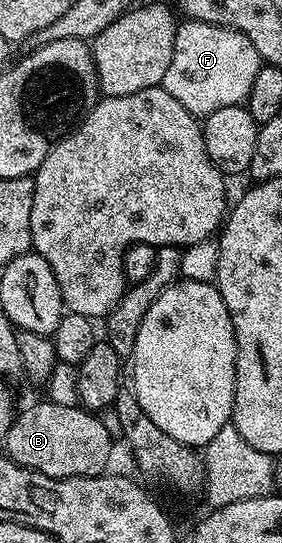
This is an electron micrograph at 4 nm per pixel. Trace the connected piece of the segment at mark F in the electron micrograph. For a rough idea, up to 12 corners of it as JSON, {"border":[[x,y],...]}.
{"border":[[187,19],[161,87],[206,119],[246,102],[260,64],[235,29]]}

